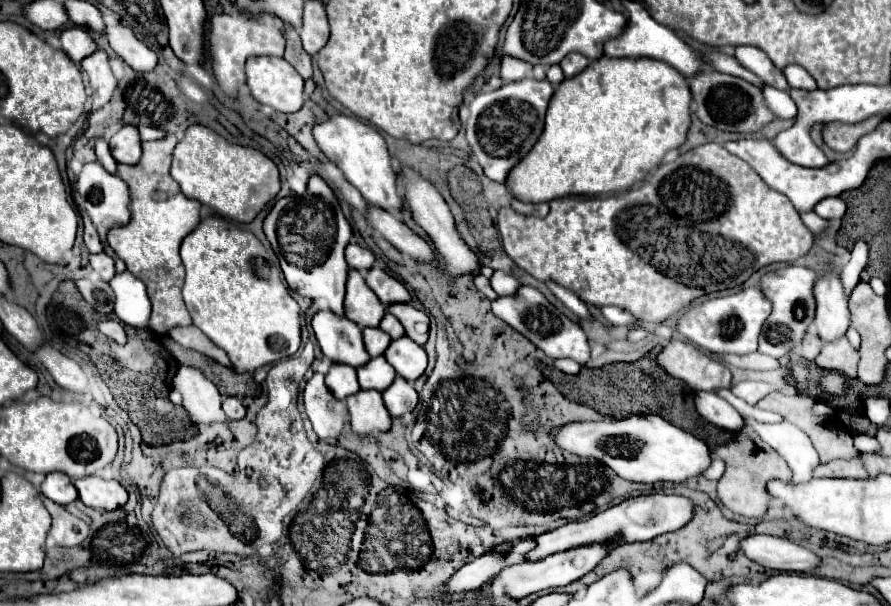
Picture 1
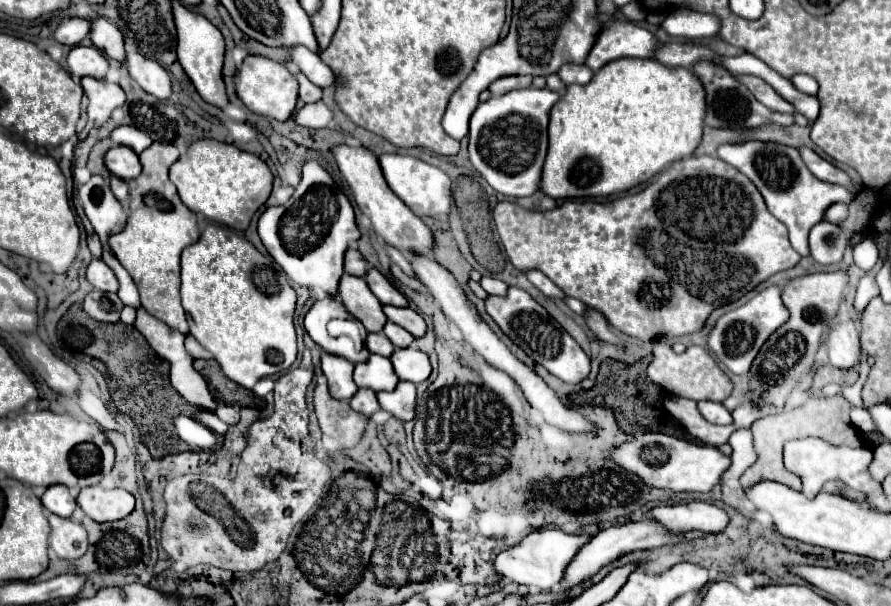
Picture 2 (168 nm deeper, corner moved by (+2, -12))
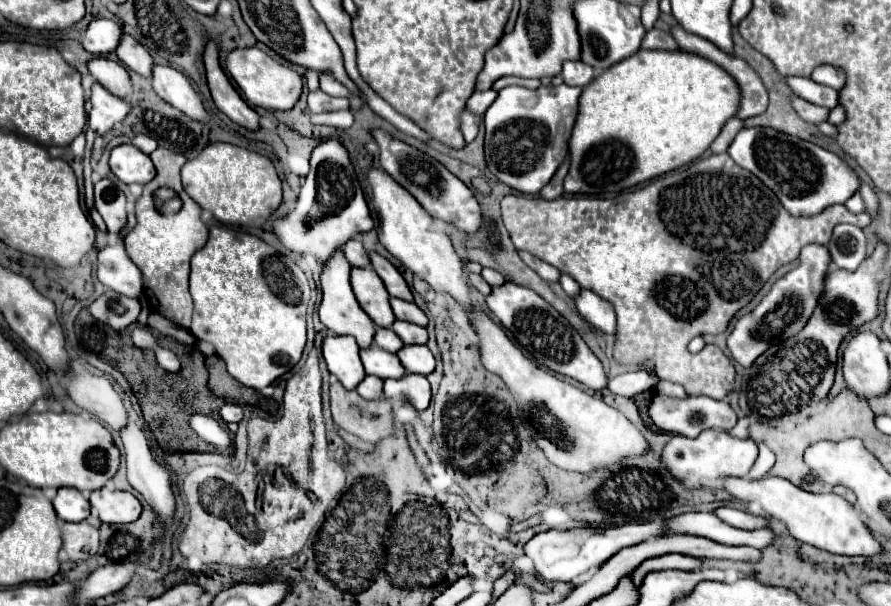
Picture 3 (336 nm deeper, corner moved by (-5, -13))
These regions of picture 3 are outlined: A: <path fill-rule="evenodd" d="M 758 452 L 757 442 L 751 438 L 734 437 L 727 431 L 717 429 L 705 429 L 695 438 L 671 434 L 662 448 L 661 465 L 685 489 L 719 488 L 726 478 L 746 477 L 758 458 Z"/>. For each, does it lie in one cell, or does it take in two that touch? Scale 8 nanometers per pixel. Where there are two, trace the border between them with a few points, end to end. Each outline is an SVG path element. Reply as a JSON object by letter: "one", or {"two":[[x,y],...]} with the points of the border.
{"A":"one"}

